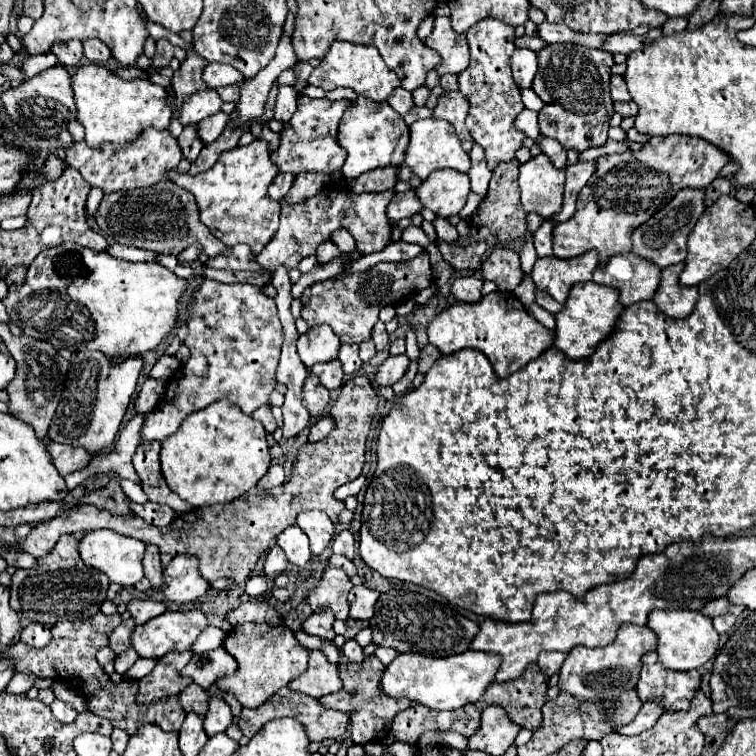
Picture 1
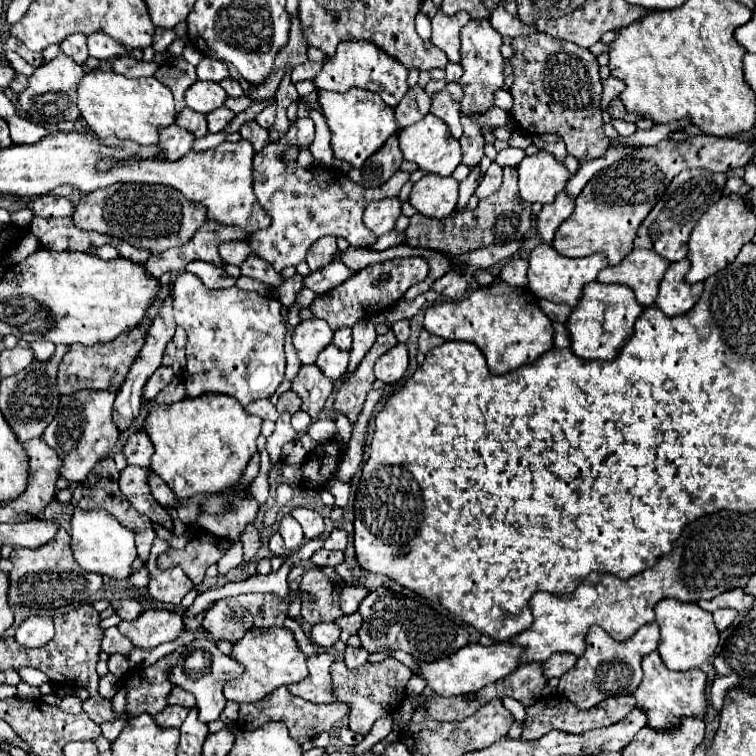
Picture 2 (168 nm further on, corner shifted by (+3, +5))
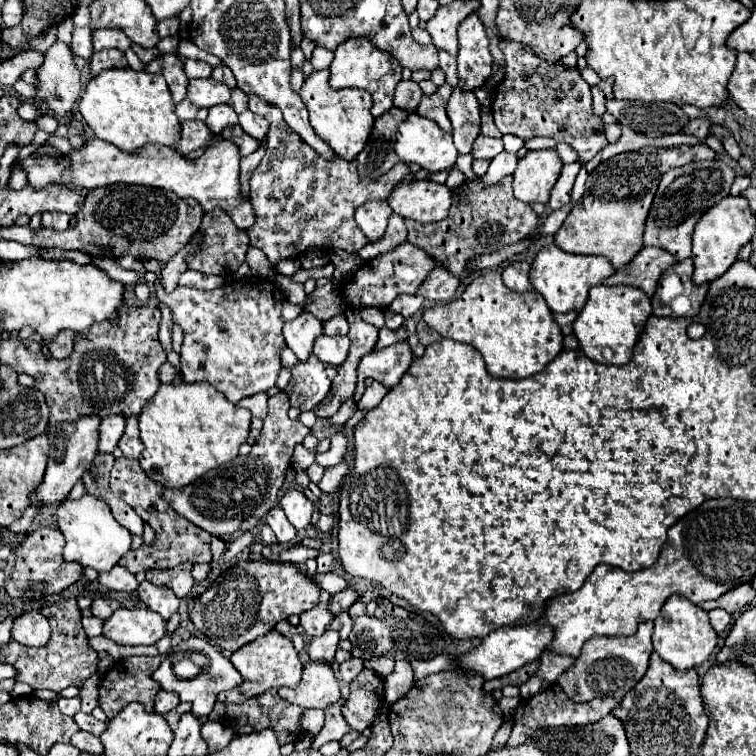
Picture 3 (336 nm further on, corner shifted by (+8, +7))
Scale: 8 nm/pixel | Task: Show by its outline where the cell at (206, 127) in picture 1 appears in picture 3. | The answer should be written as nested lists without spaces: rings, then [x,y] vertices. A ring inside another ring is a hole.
[[[217,104],[217,106],[209,108],[209,116],[207,116],[205,124],[209,126],[209,130],[213,134],[221,134],[221,130],[225,126],[237,124],[237,114],[233,112],[233,108],[229,104]]]

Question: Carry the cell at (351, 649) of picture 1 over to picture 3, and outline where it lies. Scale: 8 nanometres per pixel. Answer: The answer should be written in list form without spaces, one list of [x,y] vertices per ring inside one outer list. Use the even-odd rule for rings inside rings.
[[[351,656],[349,660],[345,660],[345,662],[339,664],[339,676],[345,682],[355,680],[361,670],[363,670],[363,660],[361,658],[355,658],[355,656]]]

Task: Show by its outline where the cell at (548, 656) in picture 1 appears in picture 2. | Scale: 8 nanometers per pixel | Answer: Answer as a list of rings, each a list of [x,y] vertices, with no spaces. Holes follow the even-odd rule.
[[[554,654],[552,658],[548,658],[542,664],[544,676],[546,678],[560,678],[562,674],[566,674],[572,666],[576,664],[576,656],[574,654]]]

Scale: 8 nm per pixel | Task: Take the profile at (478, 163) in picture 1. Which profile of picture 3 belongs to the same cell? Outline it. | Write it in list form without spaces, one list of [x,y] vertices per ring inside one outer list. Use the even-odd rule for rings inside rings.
[[[461,84],[455,86],[451,100],[447,104],[447,114],[453,124],[453,142],[459,154],[469,154],[475,138],[479,136],[481,124],[481,104],[475,94],[461,92]]]

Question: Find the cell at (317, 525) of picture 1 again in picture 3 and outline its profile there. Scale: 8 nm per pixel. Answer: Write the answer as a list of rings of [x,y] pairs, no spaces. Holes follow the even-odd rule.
[[[289,490],[283,498],[281,498],[281,508],[285,510],[289,522],[301,532],[305,528],[311,526],[311,514],[313,514],[313,504],[311,500],[299,492],[299,490]]]

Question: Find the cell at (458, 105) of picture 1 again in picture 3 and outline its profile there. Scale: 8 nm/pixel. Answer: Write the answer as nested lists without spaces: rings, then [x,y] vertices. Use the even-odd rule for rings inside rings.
[[[443,84],[443,86],[437,88],[435,94],[423,96],[421,102],[419,102],[417,114],[425,116],[425,118],[429,118],[433,122],[437,122],[437,126],[443,128],[445,132],[451,132],[451,122],[449,122],[447,112],[445,112],[445,106],[447,106],[447,102],[451,98],[451,92],[453,92],[453,88],[449,84]]]

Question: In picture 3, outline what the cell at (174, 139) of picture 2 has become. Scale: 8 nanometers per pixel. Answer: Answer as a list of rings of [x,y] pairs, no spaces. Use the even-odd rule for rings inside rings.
[[[185,120],[181,124],[181,138],[175,146],[175,150],[179,154],[189,154],[197,148],[201,148],[209,138],[211,138],[211,132],[209,128],[205,126],[205,122],[199,122],[199,120]]]

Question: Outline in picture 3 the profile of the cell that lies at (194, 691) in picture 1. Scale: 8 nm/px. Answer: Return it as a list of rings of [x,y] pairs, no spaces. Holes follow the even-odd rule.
[[[159,690],[157,700],[155,700],[155,712],[157,712],[157,714],[165,714],[165,712],[173,710],[177,704],[179,704],[179,696],[177,696],[177,692]]]

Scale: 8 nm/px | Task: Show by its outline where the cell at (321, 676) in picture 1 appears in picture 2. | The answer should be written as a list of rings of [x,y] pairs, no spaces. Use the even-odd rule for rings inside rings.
[[[328,652],[314,654],[308,658],[308,678],[304,678],[298,684],[290,684],[288,692],[294,696],[300,696],[312,704],[330,704],[334,702],[332,692],[332,678],[330,678],[330,664],[334,662],[334,656]]]

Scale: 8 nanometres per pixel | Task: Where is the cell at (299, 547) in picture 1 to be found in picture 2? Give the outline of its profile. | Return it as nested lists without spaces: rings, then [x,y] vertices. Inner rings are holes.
[[[284,516],[284,518],[280,520],[278,532],[282,534],[282,538],[284,538],[284,542],[286,542],[286,548],[292,550],[292,552],[296,552],[296,550],[302,546],[302,542],[304,542],[302,528],[300,528],[300,524],[298,524],[292,516]]]

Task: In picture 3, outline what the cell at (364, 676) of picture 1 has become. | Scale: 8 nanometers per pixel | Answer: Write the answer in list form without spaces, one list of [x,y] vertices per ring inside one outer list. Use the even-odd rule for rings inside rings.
[[[365,668],[361,676],[357,676],[351,682],[349,700],[343,704],[343,716],[347,724],[357,732],[369,728],[379,706],[383,704],[383,694],[385,694],[383,676],[379,676],[371,668]]]

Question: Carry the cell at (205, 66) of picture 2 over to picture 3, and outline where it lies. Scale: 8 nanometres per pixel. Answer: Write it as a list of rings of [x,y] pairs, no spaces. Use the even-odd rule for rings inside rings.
[[[185,60],[185,74],[189,78],[209,78],[213,68],[201,60]]]

